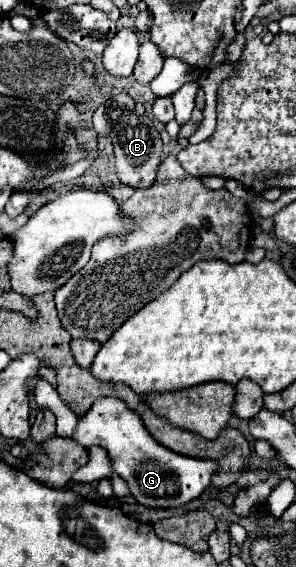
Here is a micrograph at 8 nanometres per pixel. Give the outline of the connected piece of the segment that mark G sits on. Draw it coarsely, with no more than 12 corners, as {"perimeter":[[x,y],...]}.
{"perimeter":[[119,398],[95,400],[73,438],[105,448],[135,500],[177,508],[219,470],[157,444]]}

